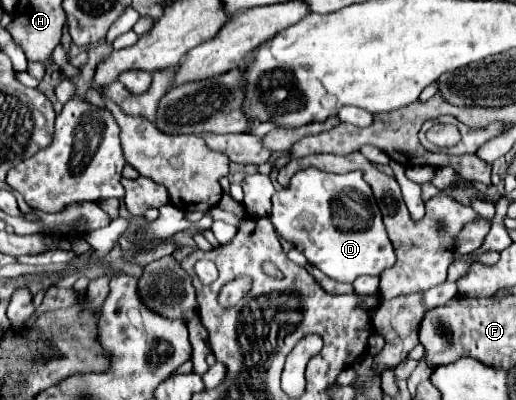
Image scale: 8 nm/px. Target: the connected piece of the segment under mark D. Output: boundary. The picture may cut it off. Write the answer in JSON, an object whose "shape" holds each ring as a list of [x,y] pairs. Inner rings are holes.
{"shape":[[[315,169],[299,171],[287,189],[275,191],[271,221],[283,239],[335,281],[353,283],[359,275],[381,275],[395,263],[381,211],[359,171],[343,175]]]}

